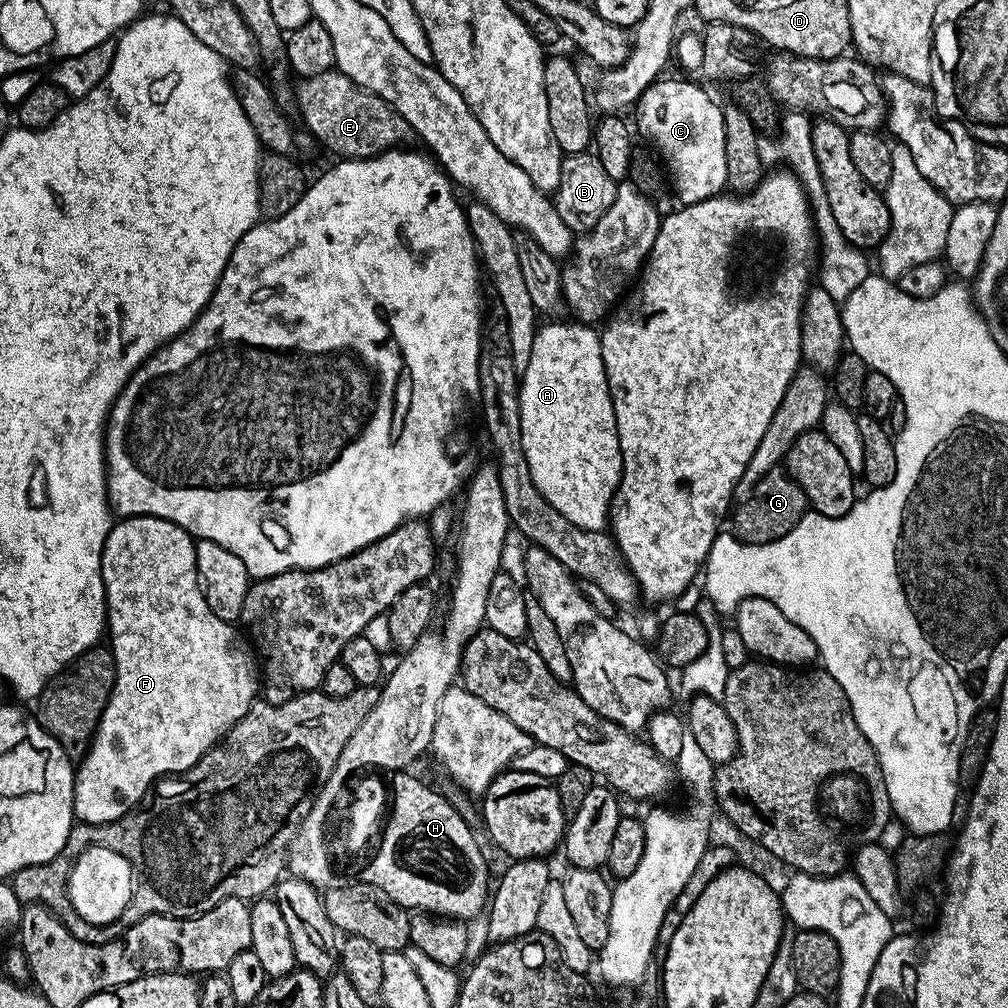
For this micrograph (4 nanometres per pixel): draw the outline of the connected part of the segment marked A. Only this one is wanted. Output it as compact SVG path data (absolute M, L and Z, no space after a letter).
M573 322L574 324L544 324L541 323L536 329L534 346L530 350L530 362L522 369L520 377L520 421L522 422L522 450L526 454L526 462L530 466L530 478L534 486L562 514L562 518L570 518L574 526L582 526L591 532L601 531L609 523L608 510L612 507L612 495L616 493L616 488L620 485L620 471L622 470L622 454L620 453L620 443L618 442L618 426L616 425L616 415L614 406L610 398L608 389L608 379L606 370L602 362L602 346L600 345L600 332L595 327L587 323Z

